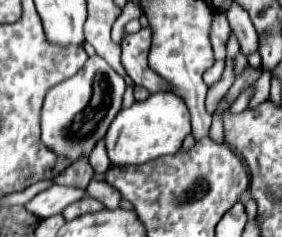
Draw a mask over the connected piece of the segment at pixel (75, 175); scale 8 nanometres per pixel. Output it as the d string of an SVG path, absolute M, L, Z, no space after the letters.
M79 158L79 162L71 164L65 172L61 172L53 182L63 184L63 186L75 186L75 188L85 188L89 180L93 178L93 168L89 166L87 158Z

